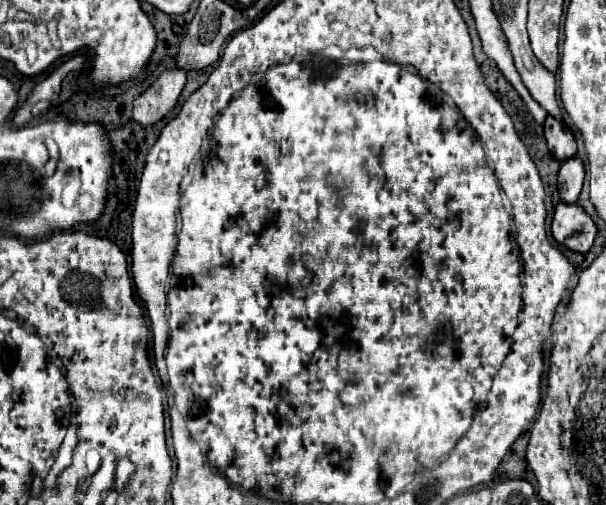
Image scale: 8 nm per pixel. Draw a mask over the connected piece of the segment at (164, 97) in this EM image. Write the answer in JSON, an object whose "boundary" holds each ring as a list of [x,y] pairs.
{"boundary":[[[167,70],[163,72],[153,86],[149,86],[137,100],[133,108],[133,120],[141,126],[151,126],[173,112],[177,98],[185,86],[185,70]]]}

